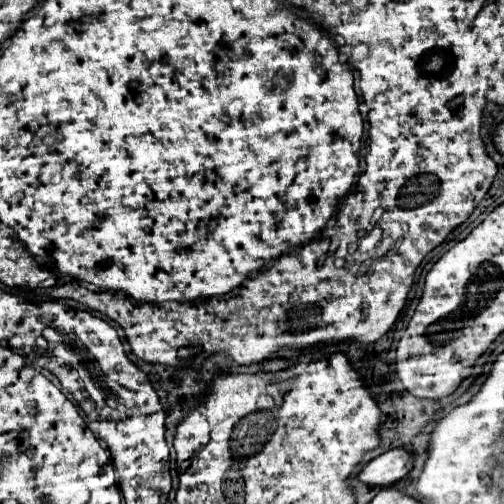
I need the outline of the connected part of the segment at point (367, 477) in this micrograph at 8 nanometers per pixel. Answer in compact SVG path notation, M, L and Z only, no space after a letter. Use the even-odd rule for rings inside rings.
M390 449L388 453L382 453L380 457L372 459L362 473L358 475L360 481L370 485L392 485L406 477L414 467L414 451L408 449Z

